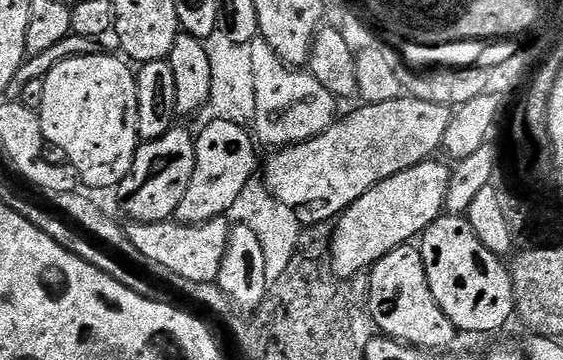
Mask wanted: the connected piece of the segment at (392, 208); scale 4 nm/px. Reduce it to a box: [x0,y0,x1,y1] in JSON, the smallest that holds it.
[329,158,452,278]

